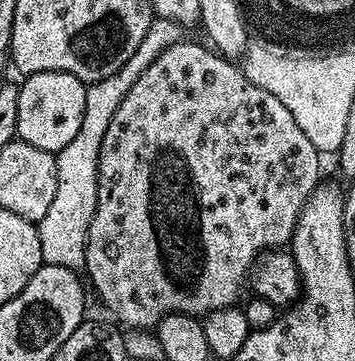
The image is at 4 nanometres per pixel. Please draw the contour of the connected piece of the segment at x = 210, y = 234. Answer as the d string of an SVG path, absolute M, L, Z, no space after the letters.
M180 42L157 54L157 58L153 58L153 63L149 65L149 70L145 70L141 78L137 78L133 90L125 94L125 102L117 106L117 114L113 114L113 122L109 122L109 130L105 130L105 138L101 142L97 210L93 214L93 222L89 222L85 276L87 272L86 279L89 284L91 279L96 292L107 303L108 310L116 316L114 319L120 325L127 324L123 326L131 330L158 329L160 322L174 312L204 318L211 311L238 305L239 295L242 294L243 288L245 292L248 287L251 268L255 261L265 252L290 245L297 218L305 202L321 182L321 153L313 146L313 142L309 142L309 138L305 138L301 126L297 126L297 121L293 119L293 114L289 114L289 110L285 110L284 104L273 98L269 90L253 86L253 82L245 78L238 63L220 56L206 43L203 44Z

